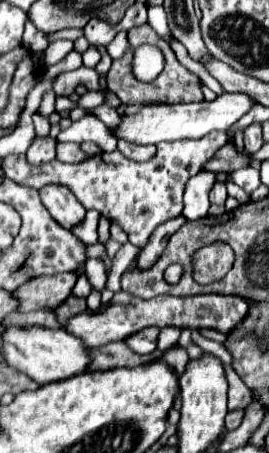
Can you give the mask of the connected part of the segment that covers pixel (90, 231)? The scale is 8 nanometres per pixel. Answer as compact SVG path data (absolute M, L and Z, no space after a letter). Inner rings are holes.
M88 210L84 220L78 222L76 226L72 226L72 232L74 236L78 236L84 244L96 244L98 242L98 220L100 220L100 214L96 210Z

